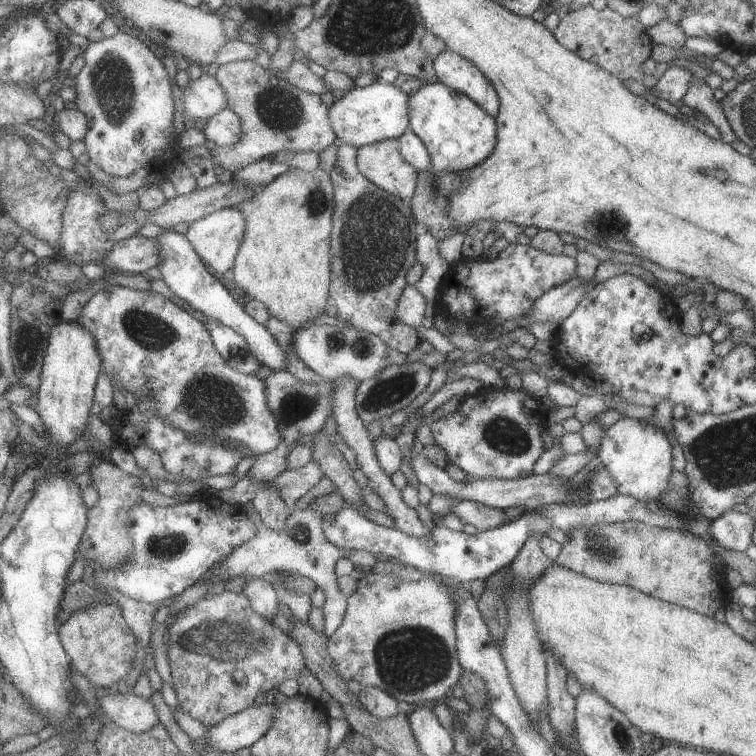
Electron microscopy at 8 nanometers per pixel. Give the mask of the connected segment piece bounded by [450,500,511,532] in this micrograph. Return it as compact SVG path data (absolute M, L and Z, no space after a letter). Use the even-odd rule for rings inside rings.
M463 500L456 502L452 504L451 512L456 514L464 525L475 526L478 532L498 528L502 524L511 522L504 510L484 506L484 504L476 501ZM505 520L507 520L507 523L505 523Z

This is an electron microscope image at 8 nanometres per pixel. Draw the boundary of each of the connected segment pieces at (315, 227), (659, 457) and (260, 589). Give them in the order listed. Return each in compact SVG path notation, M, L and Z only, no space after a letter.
M294 168L292 172L287 172L284 176L280 176L276 182L267 185L262 192L258 192L252 200L244 202L239 208L240 210L244 210L248 226L244 244L242 244L240 254L237 258L237 264L233 270L237 286L247 293L249 299L254 298L264 302L270 308L270 312L272 312L274 318L289 322L296 330L302 328L303 324L310 323L321 314L324 314L326 307L333 303L331 299L331 284L333 283L333 232L335 229L336 189L334 188L334 180L332 180L332 173L326 172L324 168L314 170L314 172Z
M632 417L620 418L606 429L598 449L598 457L604 468L612 474L619 494L644 502L659 502L663 498L664 503L670 490L673 448L662 428Z
M255 577L248 582L244 590L250 600L253 600L254 608L268 620L274 620L280 612L283 601L278 596L278 590L267 577Z

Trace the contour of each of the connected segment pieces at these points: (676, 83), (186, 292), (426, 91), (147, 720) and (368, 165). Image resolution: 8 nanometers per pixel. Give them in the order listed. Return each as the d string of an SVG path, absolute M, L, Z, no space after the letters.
M669 66L661 78L653 86L654 92L668 100L668 102L675 103L687 94L691 85L691 80L694 74L690 70L680 66Z
M176 231L164 232L157 237L160 246L162 246L162 264L160 270L163 279L169 285L170 289L179 297L183 298L193 308L200 310L202 313L224 322L245 336L250 343L250 350L256 354L262 366L267 366L272 371L288 371L288 352L286 348L278 342L278 338L266 325L256 320L240 304L234 294L224 286L220 280L220 275L216 274L206 261L198 254L198 250L187 235Z
M441 80L410 94L412 131L427 144L434 158L434 173L462 172L485 162L497 148L497 120L472 98L448 88Z
M123 688L103 692L101 708L110 720L135 733L148 732L161 724L152 698L137 696Z
M401 139L360 147L362 172L398 198L412 201L420 186L420 173L404 156Z

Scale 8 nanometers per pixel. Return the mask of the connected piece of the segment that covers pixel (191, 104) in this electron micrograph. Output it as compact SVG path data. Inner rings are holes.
M207 70L198 80L189 82L183 91L187 120L212 120L231 106L228 102L228 92L213 70Z

